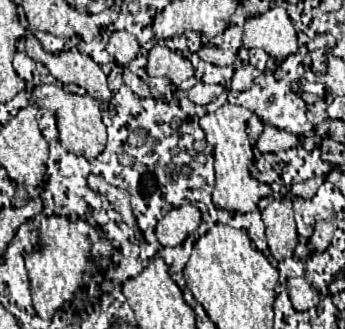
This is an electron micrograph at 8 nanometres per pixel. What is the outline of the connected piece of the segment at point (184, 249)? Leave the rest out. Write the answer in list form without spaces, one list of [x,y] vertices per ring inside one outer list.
[[[192,236],[188,237],[182,244],[175,247],[163,247],[161,251],[155,248],[149,248],[149,244],[143,242],[143,265],[145,266],[149,263],[148,255],[157,254],[161,256],[169,267],[169,272],[173,281],[179,287],[183,287],[185,285],[183,270],[190,258],[193,245],[194,238]]]

